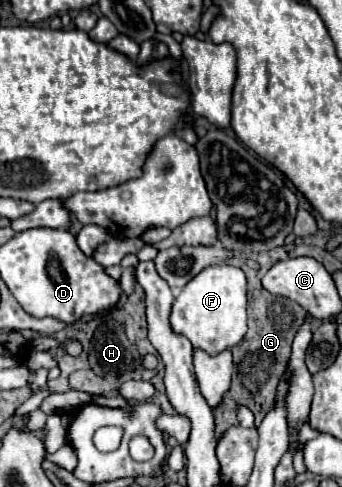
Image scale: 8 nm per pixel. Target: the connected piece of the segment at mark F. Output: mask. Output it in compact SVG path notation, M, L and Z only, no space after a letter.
M209 265L195 275L175 297L171 311L171 325L177 333L185 335L195 347L215 355L223 349L235 347L247 331L247 285L245 273L233 265Z

